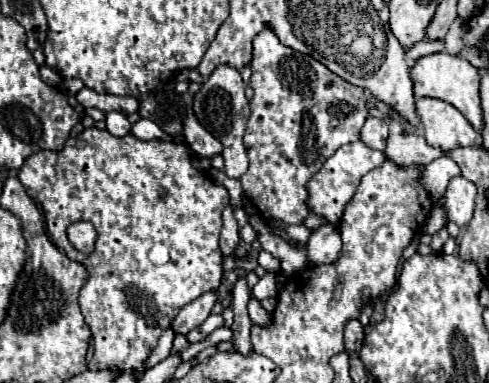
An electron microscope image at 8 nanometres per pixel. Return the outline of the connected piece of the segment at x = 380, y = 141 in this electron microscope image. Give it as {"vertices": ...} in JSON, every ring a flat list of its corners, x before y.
{"vertices":[[368,117,364,127,362,127,362,141,370,147,370,149,378,149,384,151,386,147,386,137,388,137,388,123,384,119,376,119,376,117]]}

